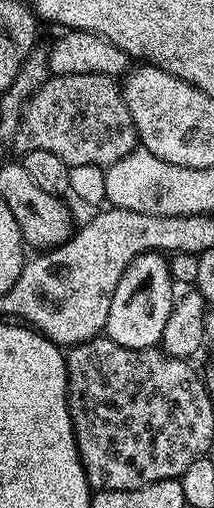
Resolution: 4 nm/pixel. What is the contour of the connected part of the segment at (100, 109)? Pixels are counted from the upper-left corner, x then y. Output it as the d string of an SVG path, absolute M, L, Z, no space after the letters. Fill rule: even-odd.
M101 73L49 76L47 83L28 98L19 117L16 145L20 148L21 154L30 151L54 151L54 155L58 155L70 167L82 164L107 167L118 163L138 148L134 119L130 119L130 107L126 107L121 86L117 78L107 77Z

